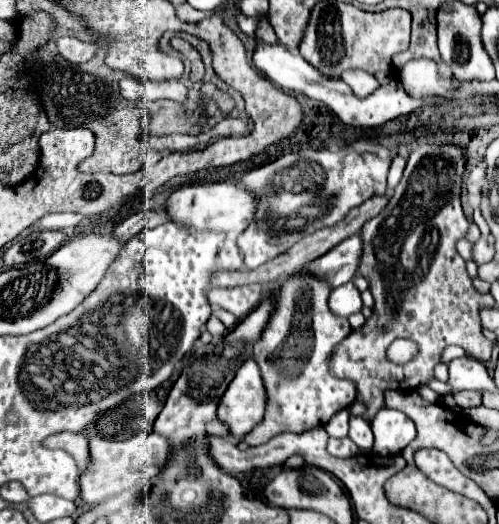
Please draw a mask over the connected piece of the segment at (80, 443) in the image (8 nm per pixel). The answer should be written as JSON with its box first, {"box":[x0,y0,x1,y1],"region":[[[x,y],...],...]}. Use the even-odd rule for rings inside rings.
{"box":[45,433,87,473],"region":[[[57,433],[51,435],[45,441],[47,447],[59,447],[67,453],[71,453],[81,469],[81,473],[87,469],[87,439],[81,433]]]}

